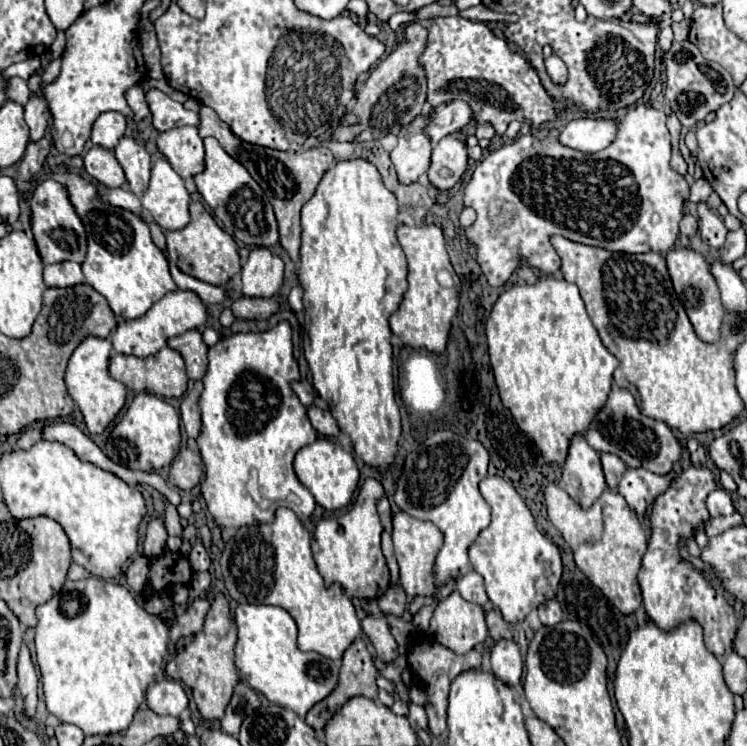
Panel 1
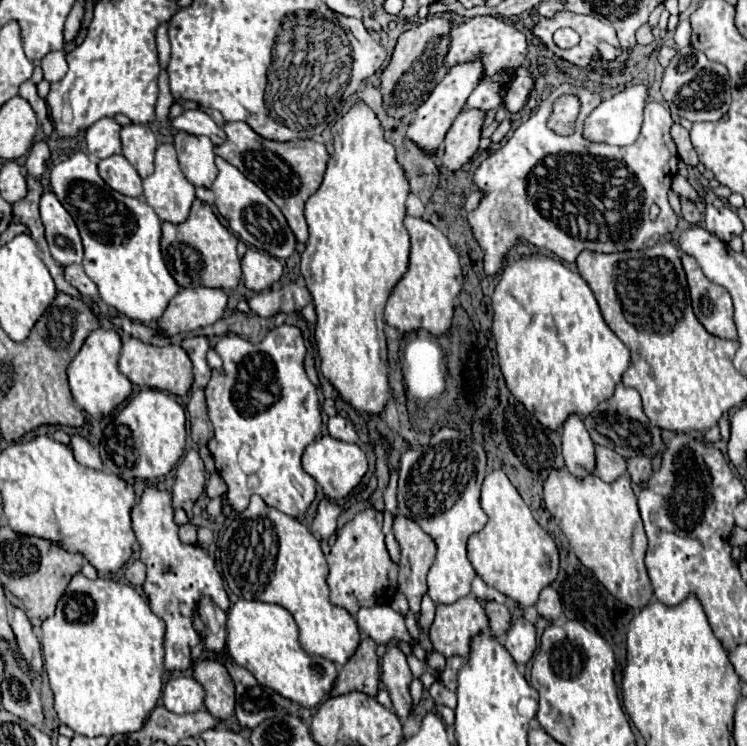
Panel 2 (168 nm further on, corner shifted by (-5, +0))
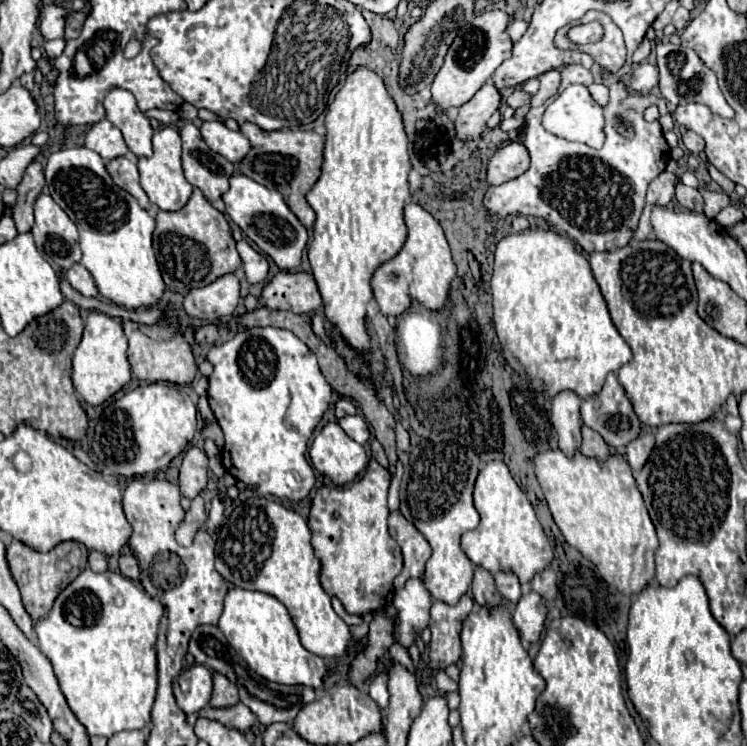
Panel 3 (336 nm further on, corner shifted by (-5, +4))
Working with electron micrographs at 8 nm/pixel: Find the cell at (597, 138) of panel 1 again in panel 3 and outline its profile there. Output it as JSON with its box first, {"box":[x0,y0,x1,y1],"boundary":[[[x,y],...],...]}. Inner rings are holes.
{"box":[632,64,658,94],"boundary":[[[640,64],[632,74],[632,90],[638,94],[648,94],[658,84],[658,68],[654,64]]]}

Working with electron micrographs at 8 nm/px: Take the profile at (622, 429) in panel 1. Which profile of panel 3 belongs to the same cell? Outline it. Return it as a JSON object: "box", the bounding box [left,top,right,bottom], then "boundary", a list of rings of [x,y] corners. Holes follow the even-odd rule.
{"box":[580,374,640,448],"boundary":[[[608,374],[602,390],[586,400],[582,400],[582,406],[580,406],[580,412],[582,412],[582,420],[588,428],[596,430],[604,440],[606,444],[614,446],[614,448],[622,448],[626,446],[630,440],[634,440],[634,436],[640,434],[640,422],[638,422],[638,416],[634,414],[634,408],[630,404],[630,400],[626,398],[626,392],[624,388],[618,384],[616,380],[616,374]]]}

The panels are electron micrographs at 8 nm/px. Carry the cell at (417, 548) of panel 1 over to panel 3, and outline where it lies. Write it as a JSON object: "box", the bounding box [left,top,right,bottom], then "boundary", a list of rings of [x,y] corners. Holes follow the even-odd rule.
{"box":[388,512,432,590],"boundary":[[[390,512],[388,526],[392,538],[400,544],[404,556],[404,568],[394,580],[394,588],[398,590],[402,588],[402,584],[406,584],[410,576],[422,576],[432,548],[426,538],[414,528],[414,524],[410,524],[400,512]]]}

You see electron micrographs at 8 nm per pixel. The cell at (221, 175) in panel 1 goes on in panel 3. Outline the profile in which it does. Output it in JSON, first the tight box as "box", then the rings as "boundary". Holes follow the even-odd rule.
{"box":[222,174,308,270],"boundary":[[[234,174],[230,178],[230,190],[222,196],[226,204],[226,214],[242,228],[242,232],[268,254],[280,270],[294,270],[302,262],[302,252],[308,244],[308,232],[296,218],[296,214],[284,202],[284,196],[276,190],[250,180],[244,174]]]}

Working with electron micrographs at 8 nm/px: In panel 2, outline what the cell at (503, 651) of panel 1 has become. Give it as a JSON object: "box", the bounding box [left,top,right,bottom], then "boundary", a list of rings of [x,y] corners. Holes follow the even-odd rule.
{"box":[504,618,536,666],"boundary":[[[518,618],[512,624],[512,628],[508,630],[504,648],[510,652],[510,656],[514,658],[514,662],[518,666],[524,666],[532,658],[532,654],[536,650],[536,630],[534,630],[534,624],[526,622],[524,618]]]}

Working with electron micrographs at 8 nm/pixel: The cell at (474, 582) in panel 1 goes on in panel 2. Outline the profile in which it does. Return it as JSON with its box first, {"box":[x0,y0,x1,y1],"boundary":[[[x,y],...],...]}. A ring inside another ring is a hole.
{"box":[472,576,508,604],"boundary":[[[476,576],[472,580],[472,594],[480,600],[480,602],[488,602],[488,600],[494,600],[494,602],[500,602],[500,604],[506,604],[508,598],[504,594],[500,594],[498,590],[490,588],[480,576]]]}

